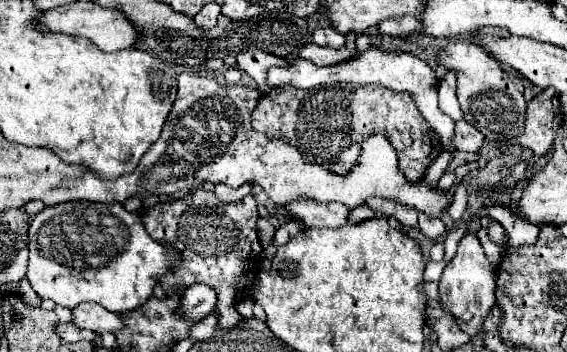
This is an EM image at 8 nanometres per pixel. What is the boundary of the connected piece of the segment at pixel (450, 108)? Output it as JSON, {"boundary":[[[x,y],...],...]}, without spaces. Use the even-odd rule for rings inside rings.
{"boundary":[[[448,72],[444,76],[444,80],[440,82],[440,108],[442,112],[446,112],[446,116],[450,116],[452,120],[460,120],[462,118],[462,112],[460,112],[460,106],[458,106],[458,100],[456,100],[456,80],[454,80],[454,74]]]}

